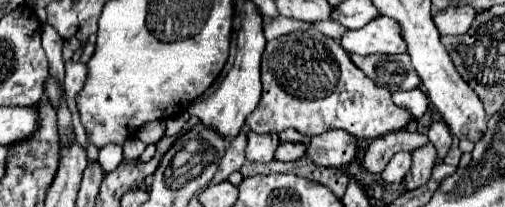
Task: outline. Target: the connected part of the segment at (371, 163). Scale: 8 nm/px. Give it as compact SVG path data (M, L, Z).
M397 130L397 132L391 132L391 134L385 134L381 138L375 138L367 148L365 148L365 154L363 154L363 160L361 160L361 166L373 174L379 174L385 164L389 162L389 158L401 150L407 150L407 152L413 152L415 148L421 148L425 146L429 140L427 136L419 134L419 132L407 132L407 130Z

